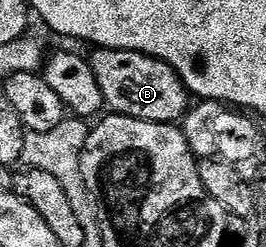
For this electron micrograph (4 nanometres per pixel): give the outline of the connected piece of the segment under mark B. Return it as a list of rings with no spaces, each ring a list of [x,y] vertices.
[[[98,49],[93,53],[95,55],[89,56],[88,62],[92,73],[96,73],[96,81],[100,81],[100,91],[104,93],[106,107],[113,114],[124,115],[127,119],[171,125],[187,118],[192,96],[181,77],[164,61],[139,51]]]

